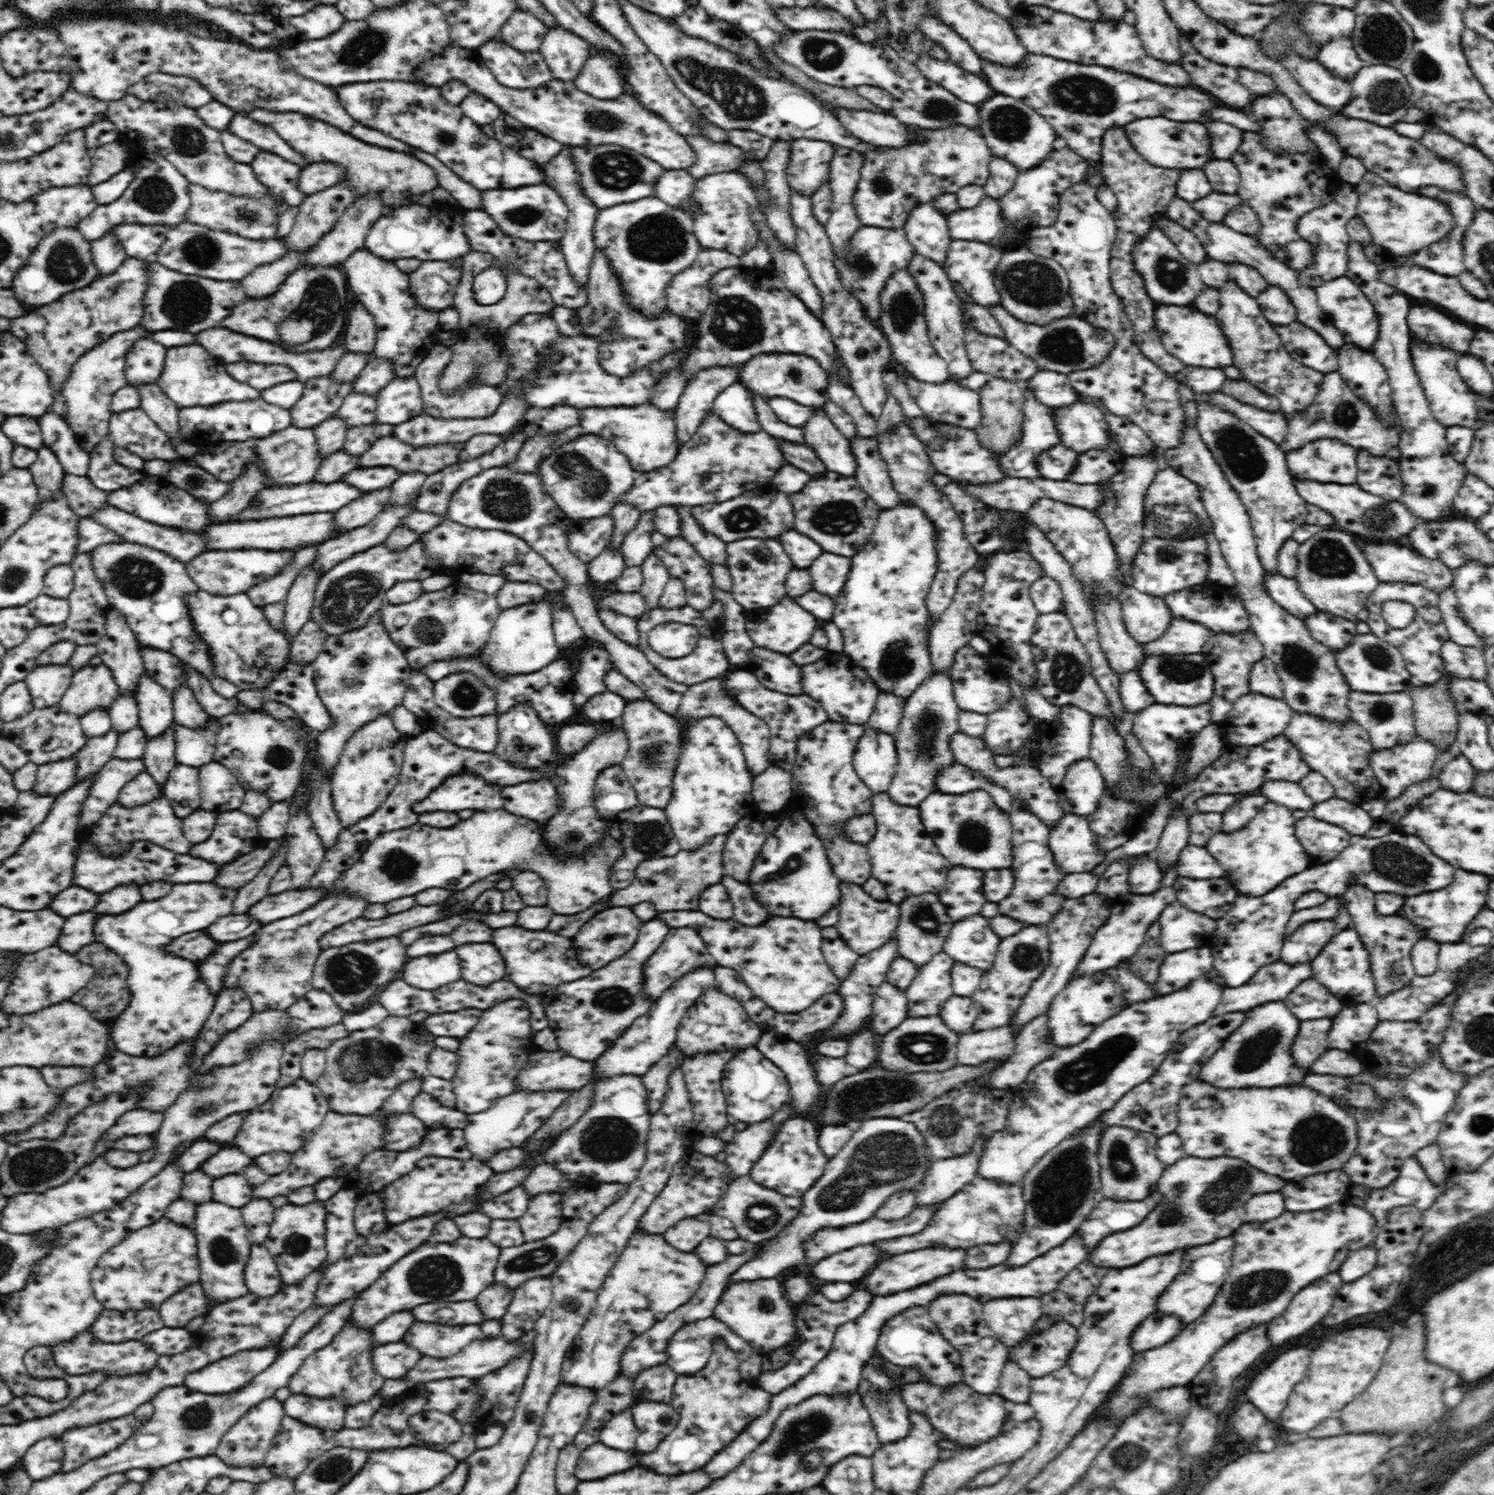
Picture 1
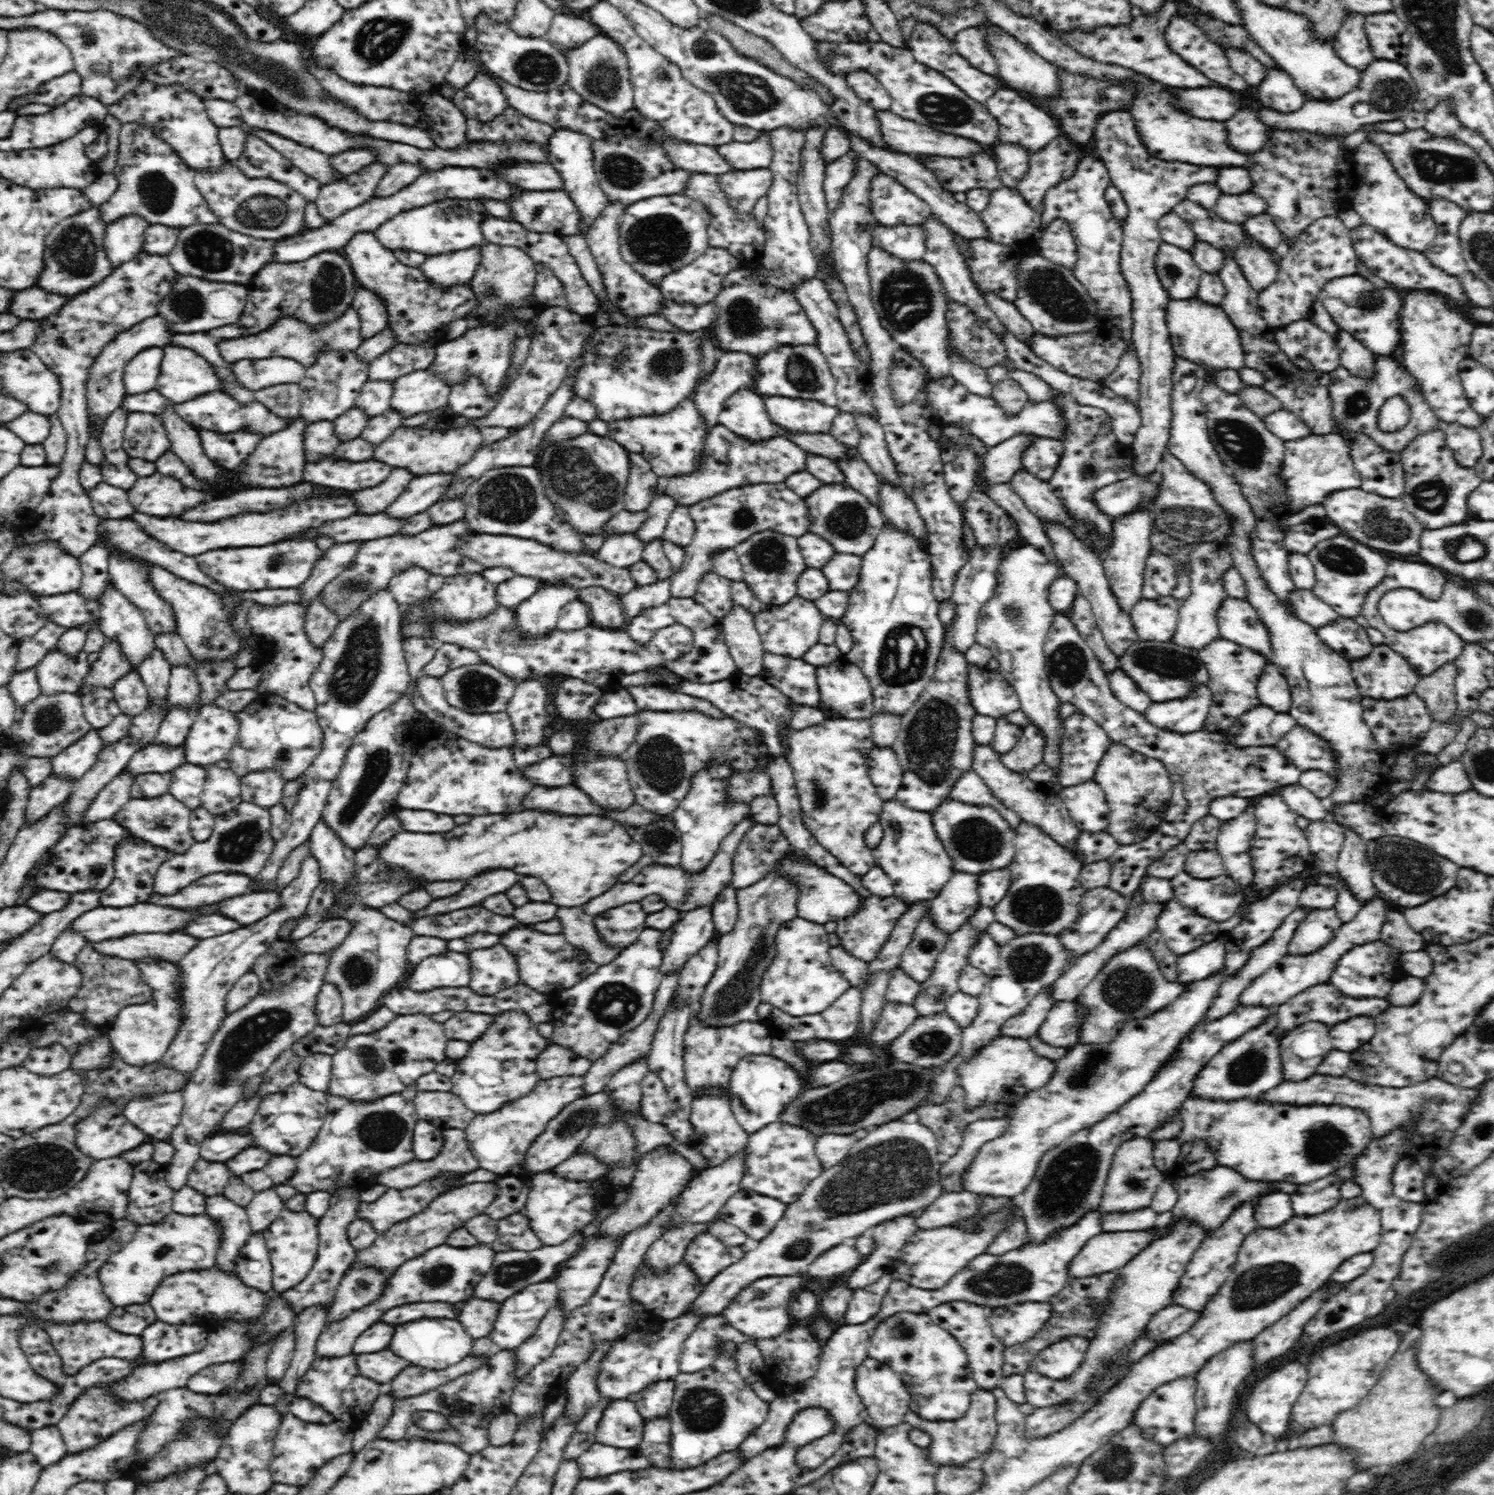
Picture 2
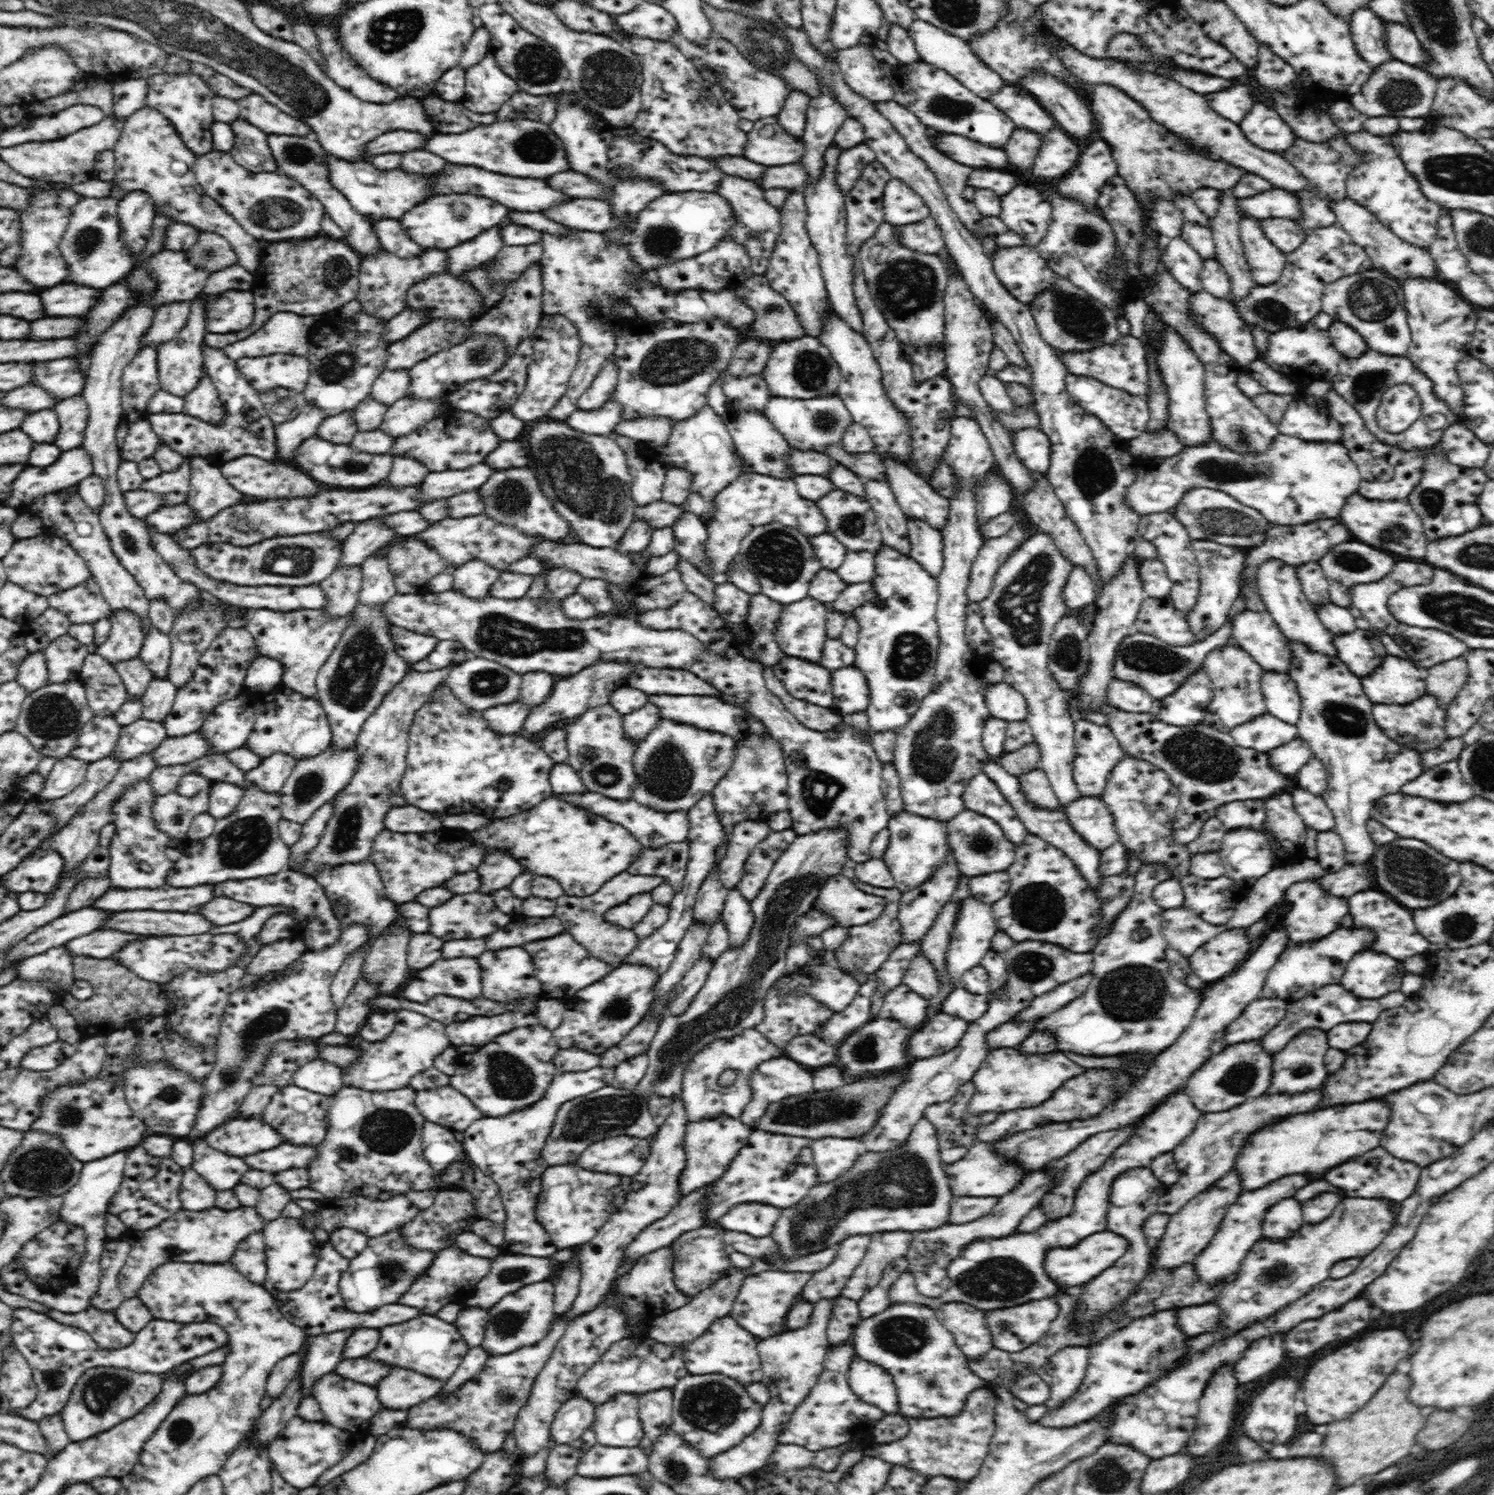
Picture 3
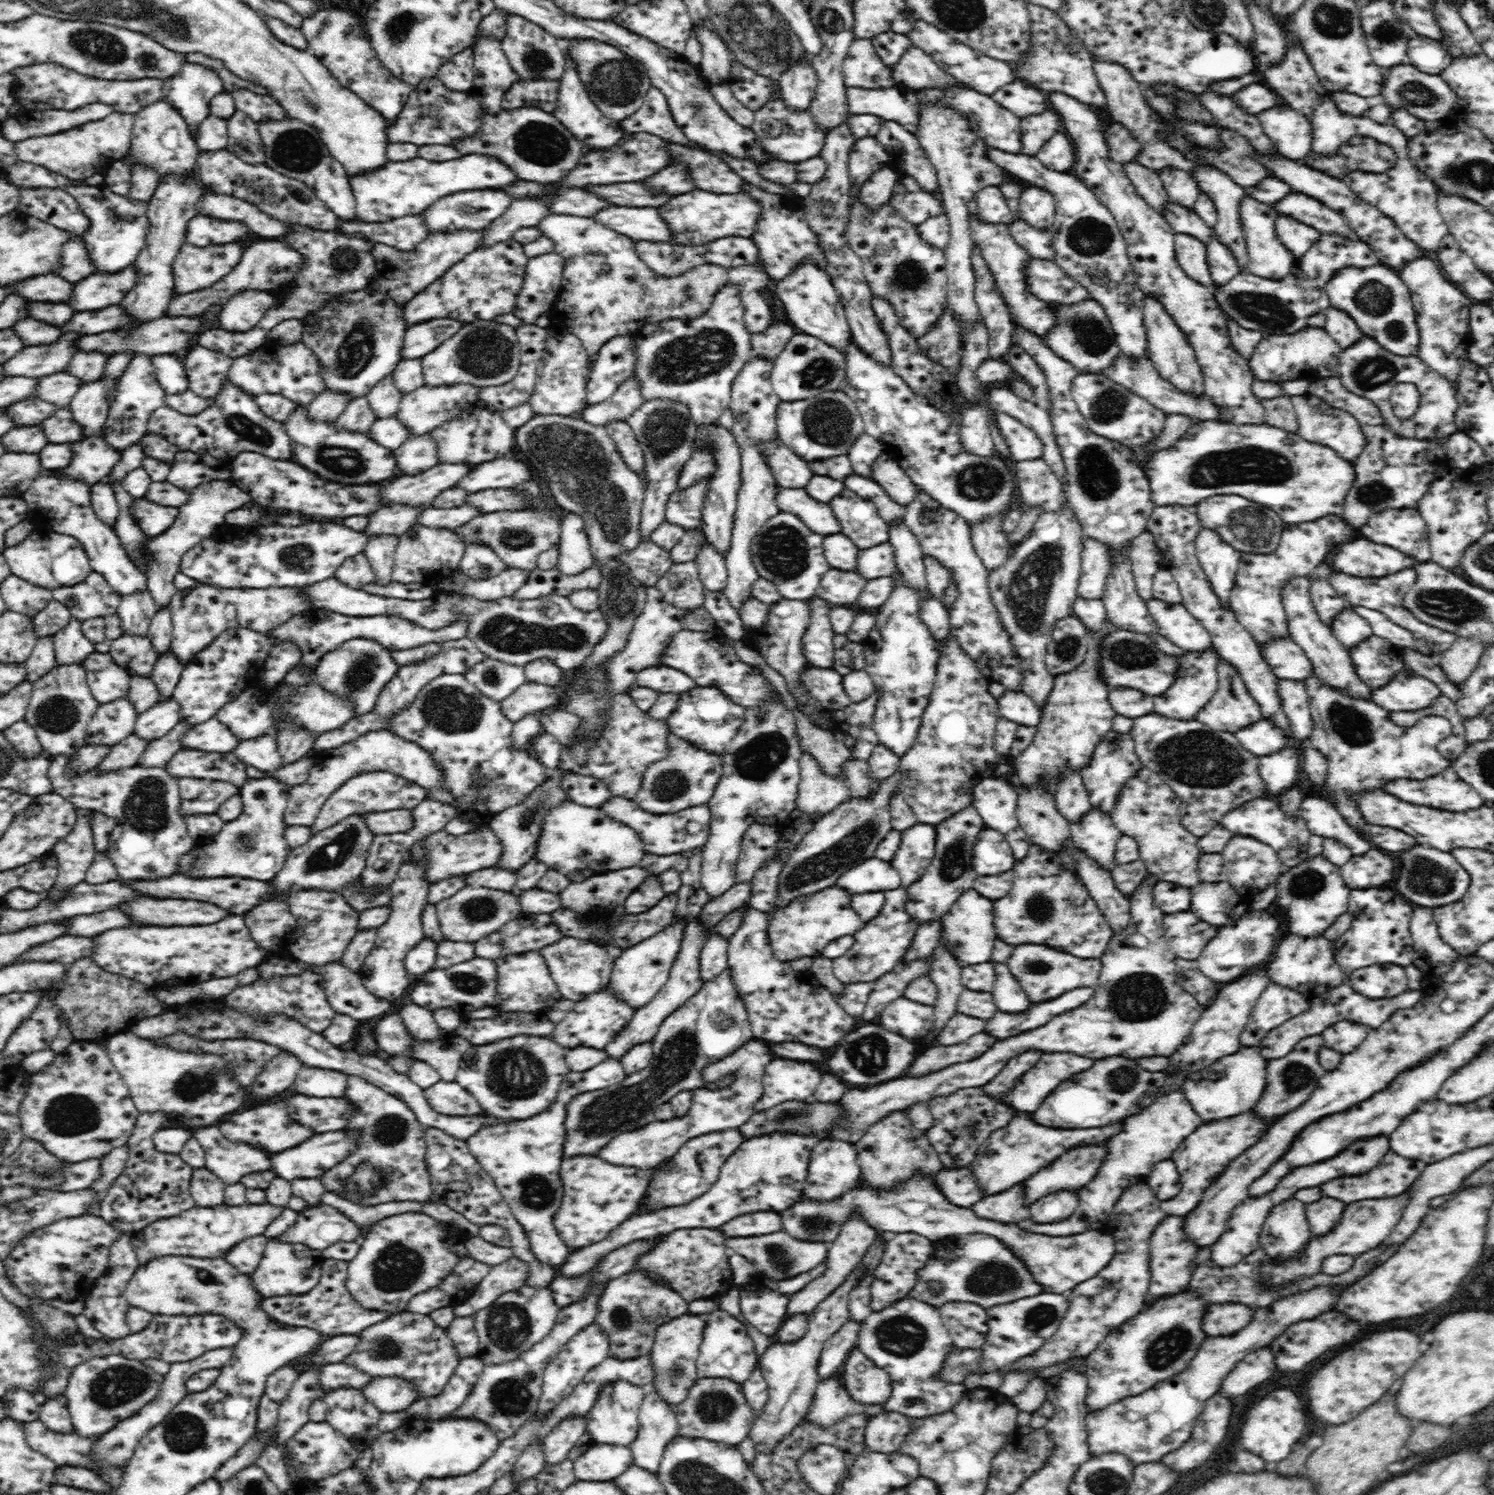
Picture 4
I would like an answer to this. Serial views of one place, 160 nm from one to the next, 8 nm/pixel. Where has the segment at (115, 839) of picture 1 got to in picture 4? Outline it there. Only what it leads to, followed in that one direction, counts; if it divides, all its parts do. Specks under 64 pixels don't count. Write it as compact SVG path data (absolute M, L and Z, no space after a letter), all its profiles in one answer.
M212 781L194 800L182 800L180 804L180 816L192 816L196 814L216 814L218 808L230 798L240 794L240 787L231 782Z

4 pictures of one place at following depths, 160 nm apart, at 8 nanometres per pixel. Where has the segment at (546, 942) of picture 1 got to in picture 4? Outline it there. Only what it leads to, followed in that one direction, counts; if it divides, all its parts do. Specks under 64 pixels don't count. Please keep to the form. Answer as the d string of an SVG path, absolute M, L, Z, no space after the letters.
M564 936L559 938L554 944L544 946L540 950L540 954L544 956L544 960L548 962L550 968L550 976L552 980L558 984L558 990L562 994L562 998L570 998L570 1000L580 1000L586 994L604 988L610 982L617 954L596 946L594 942L588 940L580 940L580 938L572 938L572 936Z

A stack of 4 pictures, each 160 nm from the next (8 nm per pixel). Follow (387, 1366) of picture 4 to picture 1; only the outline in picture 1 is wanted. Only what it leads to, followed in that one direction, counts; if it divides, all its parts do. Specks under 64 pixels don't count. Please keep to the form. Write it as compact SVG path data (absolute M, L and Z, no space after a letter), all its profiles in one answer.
M415 1321L416 1326L404 1334L402 1341L407 1342L424 1357L448 1358L460 1354L470 1342L484 1338L478 1324L466 1326L440 1326L440 1323Z

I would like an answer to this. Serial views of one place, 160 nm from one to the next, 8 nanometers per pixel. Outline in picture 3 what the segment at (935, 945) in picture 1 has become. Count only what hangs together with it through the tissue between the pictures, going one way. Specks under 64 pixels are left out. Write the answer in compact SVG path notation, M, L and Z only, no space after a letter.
M922 950L916 953L909 970L904 973L902 984L926 1000L938 994L938 971Z

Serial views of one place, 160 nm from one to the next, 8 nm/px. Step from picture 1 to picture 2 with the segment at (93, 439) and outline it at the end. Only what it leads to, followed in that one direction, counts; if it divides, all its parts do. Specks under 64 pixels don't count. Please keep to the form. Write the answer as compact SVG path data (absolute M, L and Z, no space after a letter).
M155 315L118 334L100 351L100 354L93 360L87 378L86 399L88 400L87 413L90 436L100 436L101 433L94 432L101 432L108 416L114 410L122 407L122 402L126 396L125 384L122 380L126 363L143 350L153 346L166 347L174 334L168 321L164 317Z

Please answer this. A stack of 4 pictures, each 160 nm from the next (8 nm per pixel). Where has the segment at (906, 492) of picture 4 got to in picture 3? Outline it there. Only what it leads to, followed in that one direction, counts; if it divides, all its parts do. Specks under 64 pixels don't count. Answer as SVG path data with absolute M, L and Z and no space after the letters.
M838 443L828 445L823 452L830 458L837 460L840 465L855 472L863 480L887 481L886 467L878 452L852 454L844 450Z

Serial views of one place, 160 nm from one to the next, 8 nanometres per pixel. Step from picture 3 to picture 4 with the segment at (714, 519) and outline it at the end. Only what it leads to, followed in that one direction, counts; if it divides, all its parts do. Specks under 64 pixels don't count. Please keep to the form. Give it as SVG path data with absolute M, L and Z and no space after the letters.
M779 486L777 507L779 512L791 512L812 532L822 537L840 533L840 523L833 515L829 503L814 500L805 489L789 489Z

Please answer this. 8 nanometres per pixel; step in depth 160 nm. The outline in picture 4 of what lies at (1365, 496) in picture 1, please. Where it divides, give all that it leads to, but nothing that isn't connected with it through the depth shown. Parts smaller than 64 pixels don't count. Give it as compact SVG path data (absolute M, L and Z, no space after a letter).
M1414 508L1377 512L1368 517L1366 524L1359 526L1357 536L1362 534L1376 544L1388 544L1396 548L1418 562L1430 560L1426 521Z

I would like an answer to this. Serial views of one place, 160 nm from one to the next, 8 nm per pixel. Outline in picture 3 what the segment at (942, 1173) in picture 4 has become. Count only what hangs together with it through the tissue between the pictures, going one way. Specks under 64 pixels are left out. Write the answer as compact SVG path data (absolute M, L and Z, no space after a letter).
M980 1141L968 1149L964 1158L945 1164L944 1167L950 1194L957 1197L1001 1197L1012 1192L1022 1182L1022 1178L1028 1175L1014 1161L1006 1161L996 1151L992 1151L990 1143Z

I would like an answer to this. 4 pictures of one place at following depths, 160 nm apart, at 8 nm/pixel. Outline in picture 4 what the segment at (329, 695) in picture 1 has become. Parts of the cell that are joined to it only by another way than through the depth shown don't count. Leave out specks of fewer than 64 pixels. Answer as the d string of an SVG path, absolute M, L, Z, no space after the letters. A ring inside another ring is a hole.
M375 535L370 537L368 544L363 548L364 556L370 563L374 573L375 584L388 584L394 564L396 545L400 538L391 535ZM356 637L347 640L330 650L318 660L315 667L316 684L323 686L328 692L345 698L353 704L357 716L373 710L380 692L390 682L400 665L392 659L390 650L374 639Z

